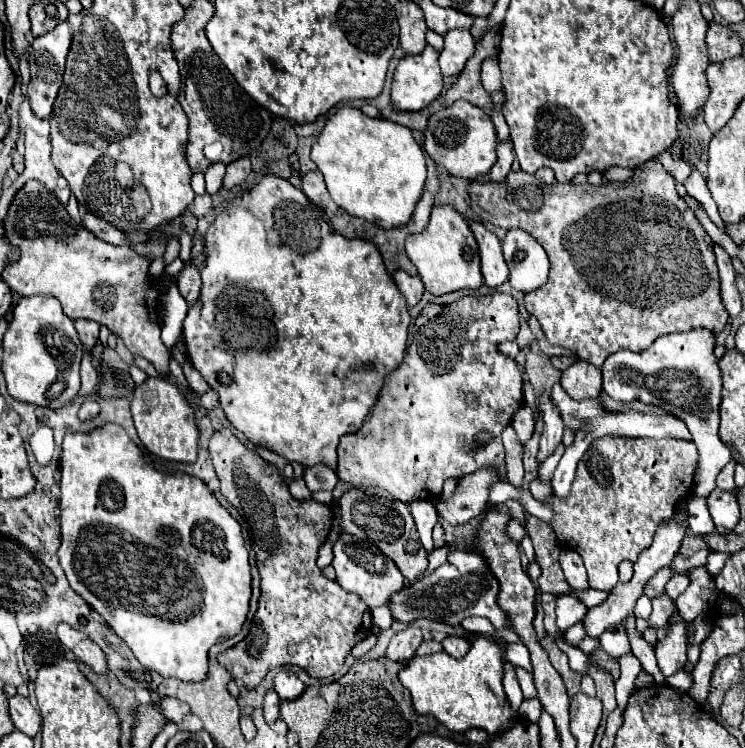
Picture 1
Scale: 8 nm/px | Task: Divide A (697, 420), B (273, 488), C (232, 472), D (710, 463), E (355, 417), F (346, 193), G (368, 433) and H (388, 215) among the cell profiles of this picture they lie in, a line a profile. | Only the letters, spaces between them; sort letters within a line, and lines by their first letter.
A D
B C
E
F H
G

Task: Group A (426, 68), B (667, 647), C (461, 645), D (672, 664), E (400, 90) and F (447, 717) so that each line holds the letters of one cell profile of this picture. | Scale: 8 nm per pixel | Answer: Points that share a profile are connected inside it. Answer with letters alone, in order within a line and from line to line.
A E
B D
C
F

